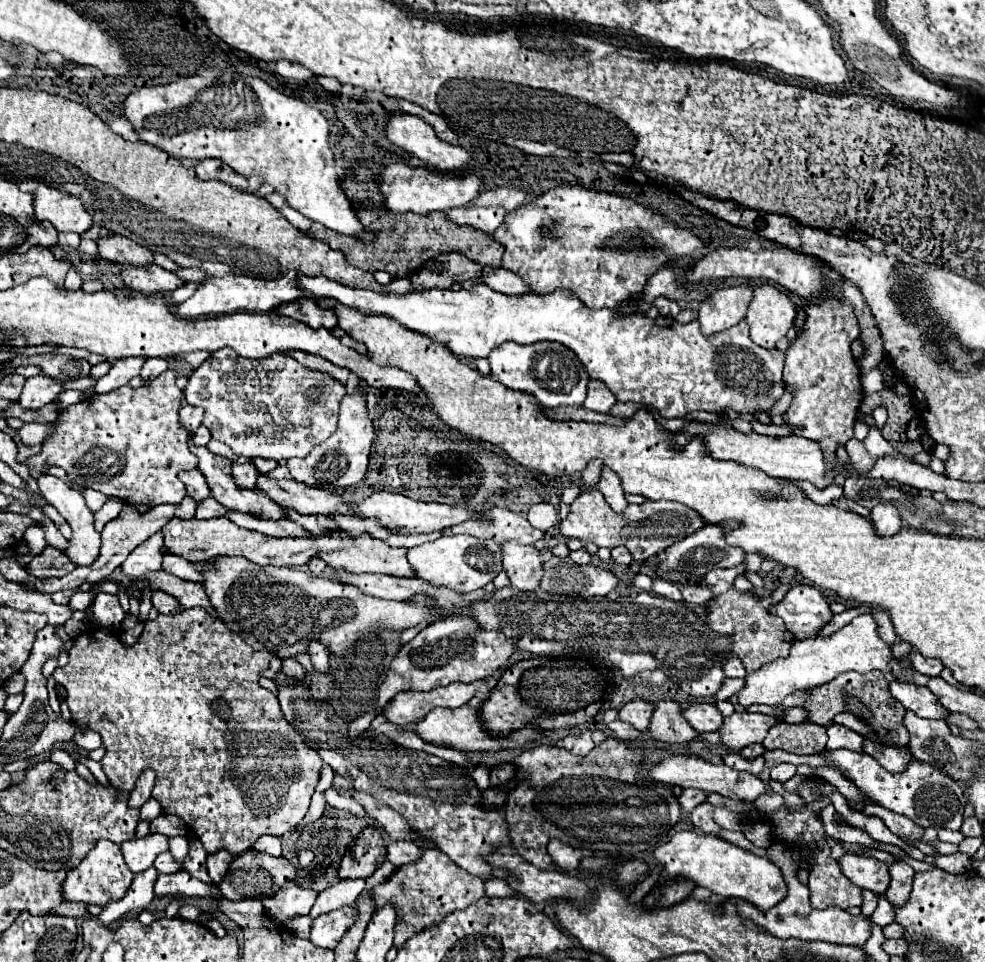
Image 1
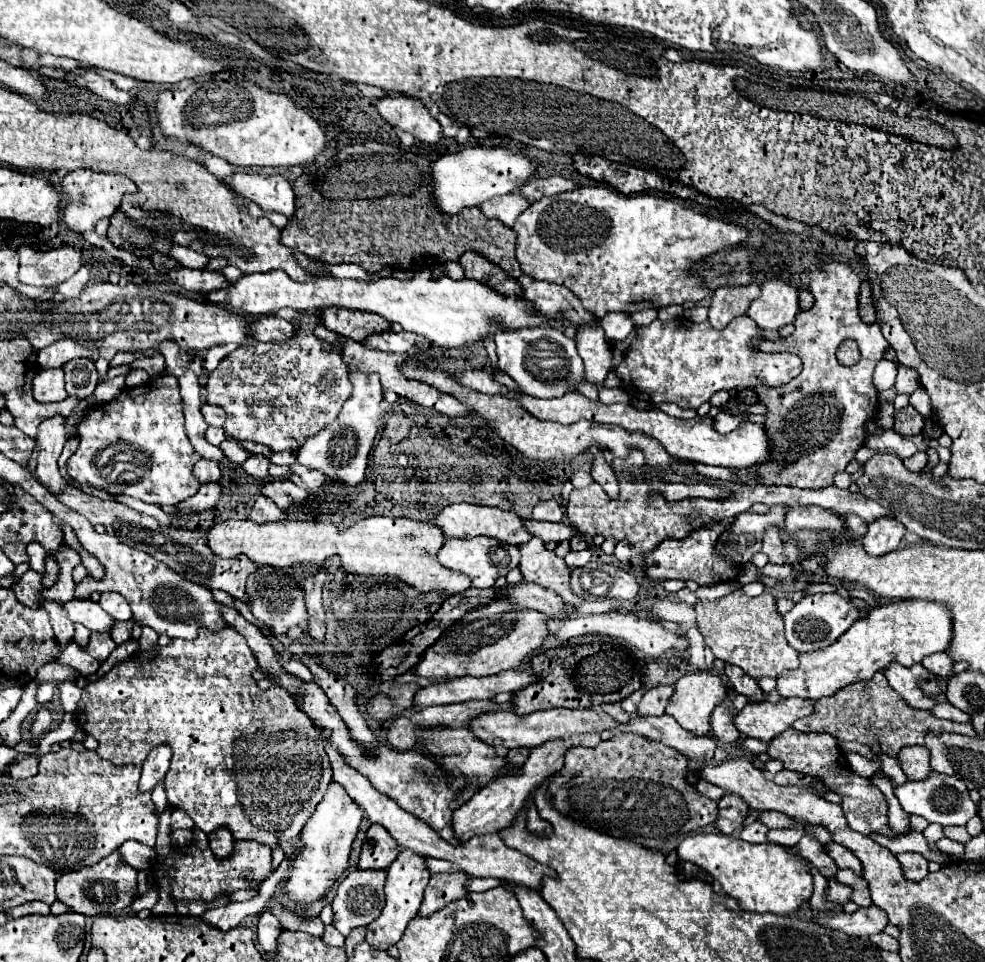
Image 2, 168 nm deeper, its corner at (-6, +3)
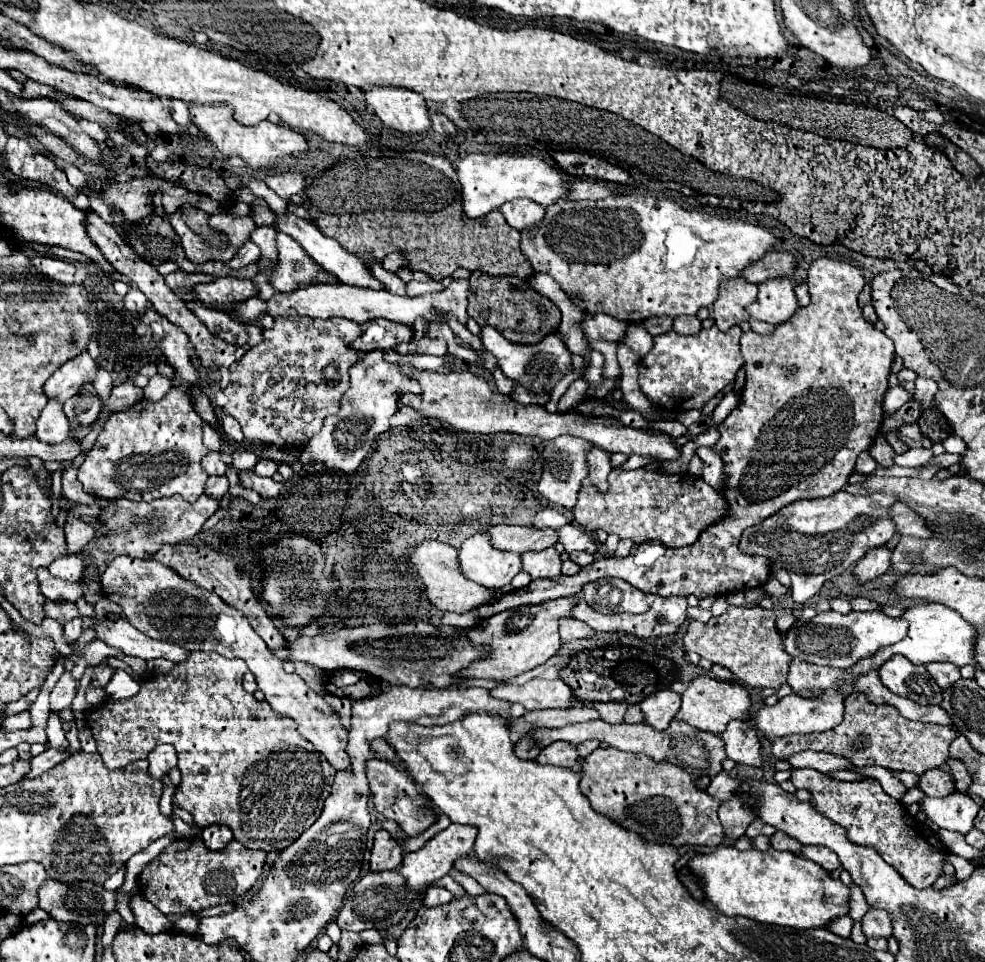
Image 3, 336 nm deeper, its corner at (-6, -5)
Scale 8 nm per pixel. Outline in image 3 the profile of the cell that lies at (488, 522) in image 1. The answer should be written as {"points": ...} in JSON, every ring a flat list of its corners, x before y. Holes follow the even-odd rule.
{"points":[[567,523,557,533,559,533,559,543,563,543,567,553,573,553,573,551,597,553,597,543,593,543,591,535,585,533,581,527]]}

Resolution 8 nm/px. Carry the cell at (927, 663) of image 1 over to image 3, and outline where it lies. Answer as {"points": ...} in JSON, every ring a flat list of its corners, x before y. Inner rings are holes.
{"points":[[929,663,927,671,937,681,937,685,943,689,953,685,957,679,961,679,959,667,955,667,953,663]]}

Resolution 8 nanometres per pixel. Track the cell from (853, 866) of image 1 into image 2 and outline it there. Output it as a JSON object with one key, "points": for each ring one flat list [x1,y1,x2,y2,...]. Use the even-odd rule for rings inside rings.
{"points":[[833,841,827,843,823,849,825,849,825,853,829,853,829,857,837,863,839,869,851,869,853,873,861,875,861,863,849,849,845,849,843,845,837,845]]}

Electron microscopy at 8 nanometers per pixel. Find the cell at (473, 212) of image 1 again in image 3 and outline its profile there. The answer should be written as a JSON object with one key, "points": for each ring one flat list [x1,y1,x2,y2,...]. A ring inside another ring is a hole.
{"points":[[515,199,511,203,505,203,501,209,499,209,507,223,521,231,523,227,531,227,531,225,537,225,539,219,543,219,543,211,545,207,539,205,539,203,533,203,531,199]]}

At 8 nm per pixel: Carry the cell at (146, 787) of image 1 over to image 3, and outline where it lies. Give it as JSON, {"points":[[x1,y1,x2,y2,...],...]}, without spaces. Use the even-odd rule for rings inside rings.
{"points":[[157,745,149,757,149,775,153,779,163,779,177,765,177,751,171,745]]}

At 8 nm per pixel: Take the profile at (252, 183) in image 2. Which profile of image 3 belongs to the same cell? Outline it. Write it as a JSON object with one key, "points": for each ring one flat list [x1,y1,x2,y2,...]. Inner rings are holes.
{"points":[[287,209,285,213,275,213,275,227,277,227,279,231,291,235,291,237,307,251,309,257,313,257,325,271,329,271,329,273,333,273,335,277,339,277,341,283,357,285,357,287,371,287,371,289,383,287,383,285,371,275,371,271,365,267,365,263,363,263,359,257,355,257,355,255,351,255,349,251,345,251,335,239,321,235,321,231,319,231,313,223,309,223,307,219,299,219,293,211]]}

